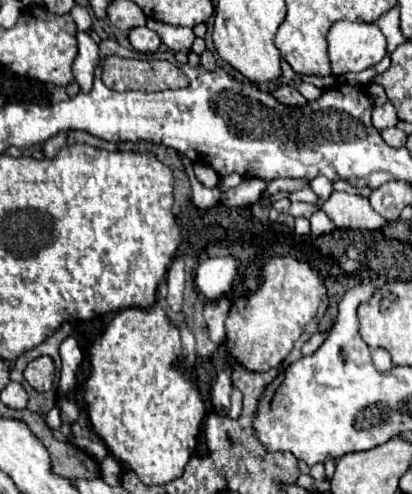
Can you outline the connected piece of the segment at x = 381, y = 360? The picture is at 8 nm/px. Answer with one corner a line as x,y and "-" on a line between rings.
376,348
372,350
372,360
374,360
374,366
380,370
380,372
388,372
392,368
392,362
390,362
390,354
382,348

